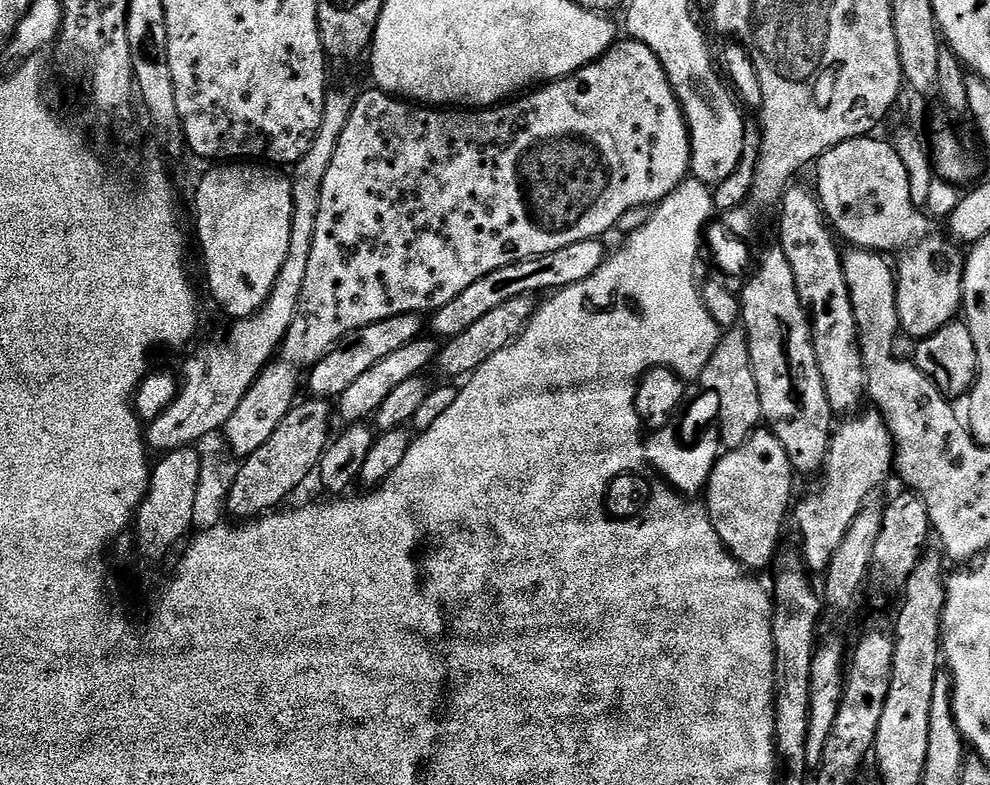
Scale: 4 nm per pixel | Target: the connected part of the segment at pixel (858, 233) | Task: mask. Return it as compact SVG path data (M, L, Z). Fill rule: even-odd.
M856 136L822 153L814 164L814 191L827 223L841 241L849 240L847 243L853 248L889 254L895 248L918 243L928 232L928 220L911 200L907 183L888 173L901 171L898 154L887 140L874 137Z

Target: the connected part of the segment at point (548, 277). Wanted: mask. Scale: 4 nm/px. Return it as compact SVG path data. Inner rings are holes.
M599 239L588 241L586 251L588 251L592 257L589 258L588 264L582 265L581 268L580 252L582 252L582 248L581 245L575 244L574 246L568 246L562 250L558 250L554 254L539 256L536 260L523 260L517 264L511 264L504 268L503 274L487 276L478 282L474 282L472 288L462 290L462 294L458 294L454 298L454 302L448 304L443 315L436 314L431 317L431 320L433 319L433 330L436 331L438 335L444 336L443 338L458 336L465 332L470 326L474 326L477 316L490 314L492 310L498 306L502 306L508 300L513 300L516 296L532 296L533 294L537 294L536 292L548 294L553 290L568 288L571 284L577 284L586 278L590 278L590 274L594 274L599 270L602 266L602 262L606 259L606 251L604 252L604 248L600 243L601 241ZM515 272L525 272L525 274L528 275L524 280L524 284L516 285L516 280L512 277Z

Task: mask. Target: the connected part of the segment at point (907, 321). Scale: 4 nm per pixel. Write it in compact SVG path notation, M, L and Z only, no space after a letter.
M924 244L920 256L913 260L904 260L898 266L898 291L896 294L896 313L900 319L903 335L923 338L942 330L942 326L957 319L964 302L964 264L956 256L947 260L940 256L935 260L932 255L936 248Z

